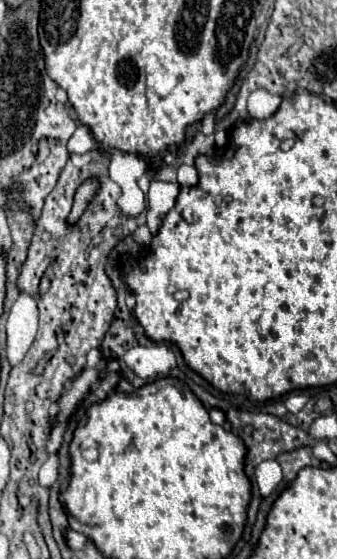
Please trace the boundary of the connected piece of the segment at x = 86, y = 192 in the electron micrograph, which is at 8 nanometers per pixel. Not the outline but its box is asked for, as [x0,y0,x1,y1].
[69,180,97,222]

